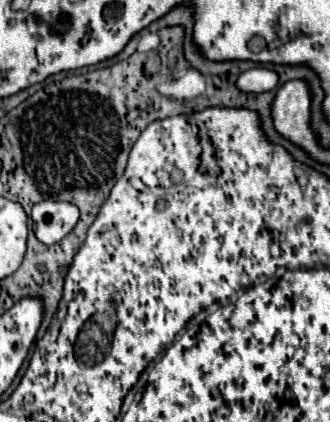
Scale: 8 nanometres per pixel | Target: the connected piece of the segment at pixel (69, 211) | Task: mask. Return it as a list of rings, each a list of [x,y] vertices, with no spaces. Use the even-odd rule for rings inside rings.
[[[42,200],[32,208],[34,234],[42,244],[56,244],[72,232],[80,220],[80,210],[62,200]]]

